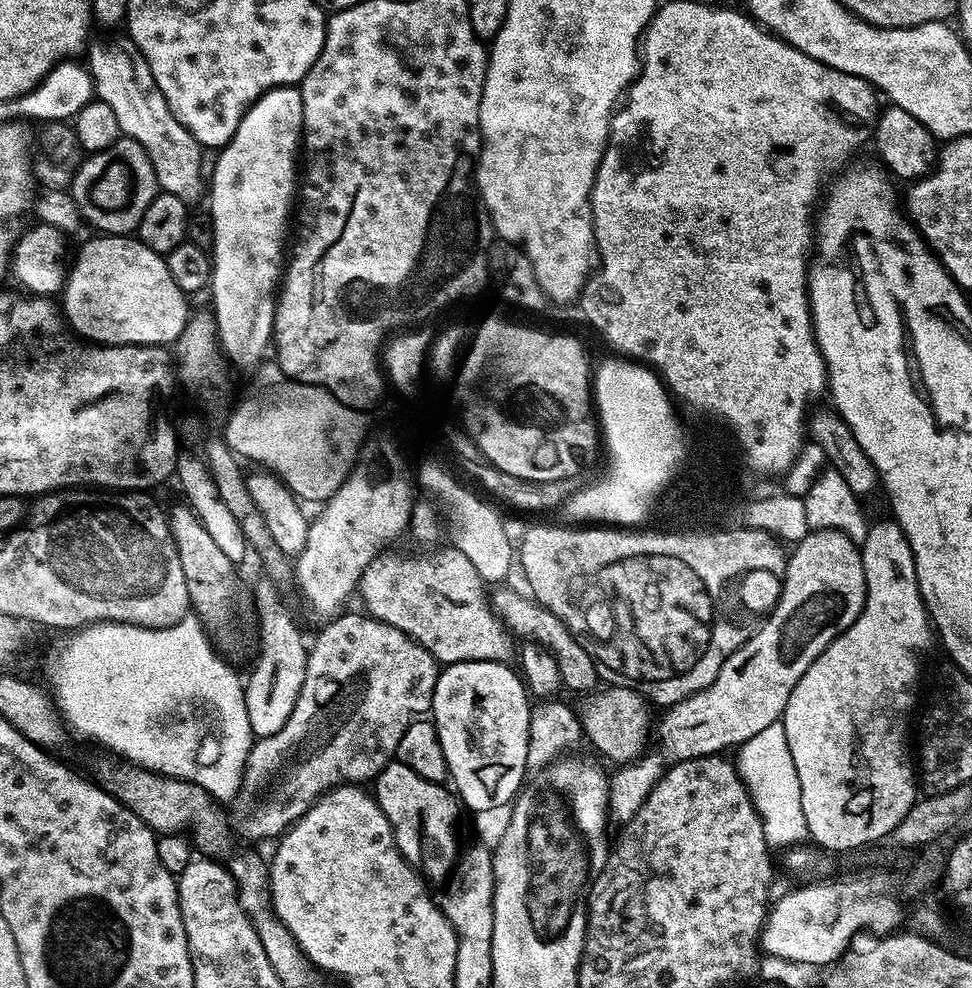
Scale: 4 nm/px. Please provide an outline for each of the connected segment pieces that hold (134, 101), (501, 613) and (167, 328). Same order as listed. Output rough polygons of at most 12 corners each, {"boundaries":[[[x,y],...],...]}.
{"boundaries":[[[127,34],[94,40],[86,67],[159,191],[206,188],[205,153],[174,118]],[[497,587],[496,619],[541,644],[560,682],[591,693],[598,669],[565,621],[523,591]],[[93,235],[62,316],[85,341],[172,346],[189,297],[138,238]]]}

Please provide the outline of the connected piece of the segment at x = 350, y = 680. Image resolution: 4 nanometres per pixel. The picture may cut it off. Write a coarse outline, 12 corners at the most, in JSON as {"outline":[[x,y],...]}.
{"outline":[[359,611],[311,641],[286,726],[227,805],[268,840],[372,782],[431,709],[438,662]]}

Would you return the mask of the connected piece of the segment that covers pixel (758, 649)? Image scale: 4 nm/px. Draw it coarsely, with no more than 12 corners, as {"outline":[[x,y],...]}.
{"outline":[[795,541],[780,599],[708,688],[656,728],[668,762],[723,753],[784,715],[862,614],[858,544]]}

